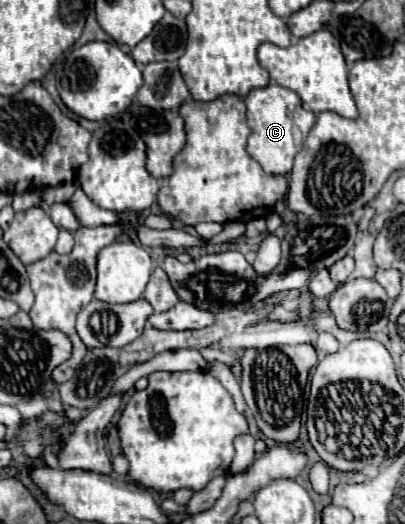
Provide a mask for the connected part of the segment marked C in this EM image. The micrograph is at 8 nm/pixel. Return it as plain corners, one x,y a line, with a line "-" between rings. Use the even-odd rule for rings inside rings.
268,84
266,88
252,90
246,96
246,108
246,122
252,130
248,138
248,154
256,162
260,162
264,172
288,176
292,170
294,156
302,150
306,136
316,122
316,116
302,108
298,94
292,94
292,90
286,90
278,84

